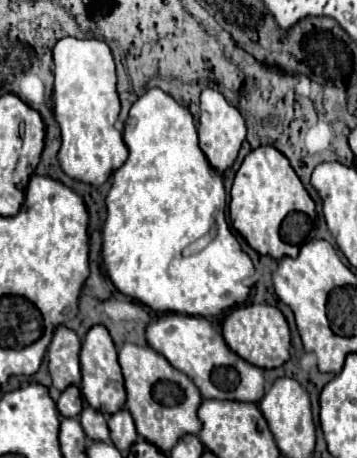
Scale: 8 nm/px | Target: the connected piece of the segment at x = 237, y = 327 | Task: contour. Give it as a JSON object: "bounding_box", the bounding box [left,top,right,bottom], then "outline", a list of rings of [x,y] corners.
{"bounding_box":[221,303,291,369],"outline":[[[265,303],[239,305],[225,315],[221,329],[229,349],[255,367],[273,369],[273,367],[281,367],[289,359],[289,347],[291,347],[289,325],[283,313],[273,305],[265,305]]]}

